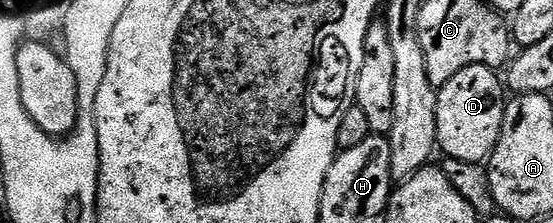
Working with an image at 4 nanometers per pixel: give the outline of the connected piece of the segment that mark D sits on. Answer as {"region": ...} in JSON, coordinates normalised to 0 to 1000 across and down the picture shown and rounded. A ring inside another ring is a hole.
{"region":[[[850,296],[790,404],[790,655],[810,709],[879,731],[906,610],[910,511],[917,498],[913,386],[884,296]]]}

